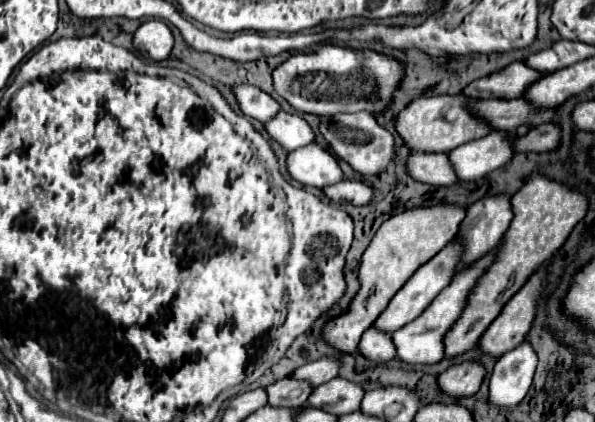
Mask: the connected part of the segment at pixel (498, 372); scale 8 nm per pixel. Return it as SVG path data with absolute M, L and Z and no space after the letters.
M530 342L498 358L490 376L490 402L496 406L516 406L530 390L538 356Z

